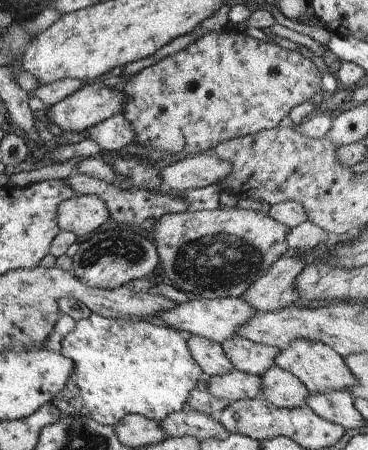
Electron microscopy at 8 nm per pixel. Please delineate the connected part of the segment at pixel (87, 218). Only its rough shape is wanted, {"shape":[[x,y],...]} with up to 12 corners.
{"shape":[[92,194],[63,201],[61,230],[78,240],[117,226],[106,202]]}

